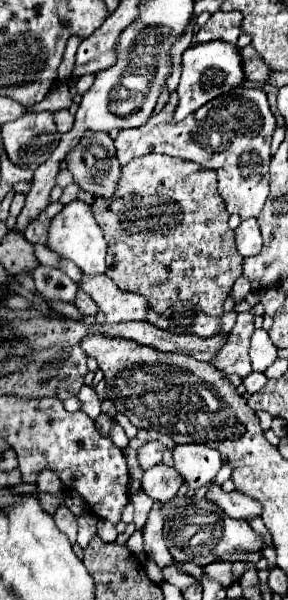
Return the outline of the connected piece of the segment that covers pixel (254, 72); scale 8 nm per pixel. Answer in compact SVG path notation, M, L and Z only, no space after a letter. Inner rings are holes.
M246 46L240 48L242 60L244 60L244 70L246 70L246 80L250 82L258 82L258 84L266 84L272 68L264 62L264 58L254 50L254 46Z

